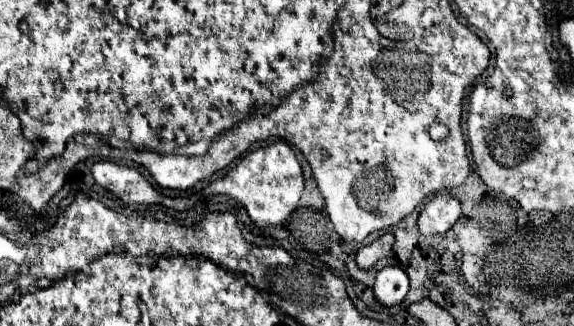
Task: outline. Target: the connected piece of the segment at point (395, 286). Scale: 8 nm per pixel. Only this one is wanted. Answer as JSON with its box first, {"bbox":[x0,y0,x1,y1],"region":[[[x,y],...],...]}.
{"bbox":[374,267,408,305],"region":[[[384,267],[378,271],[374,295],[382,305],[398,305],[408,293],[408,275],[402,267]]]}

